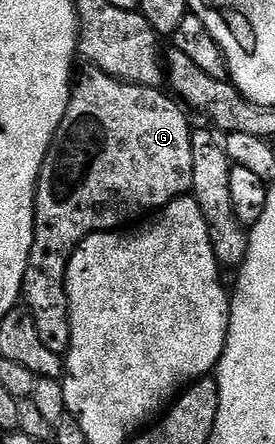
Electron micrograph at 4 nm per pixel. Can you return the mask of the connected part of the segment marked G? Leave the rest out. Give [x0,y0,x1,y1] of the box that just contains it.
[22,66,194,356]

